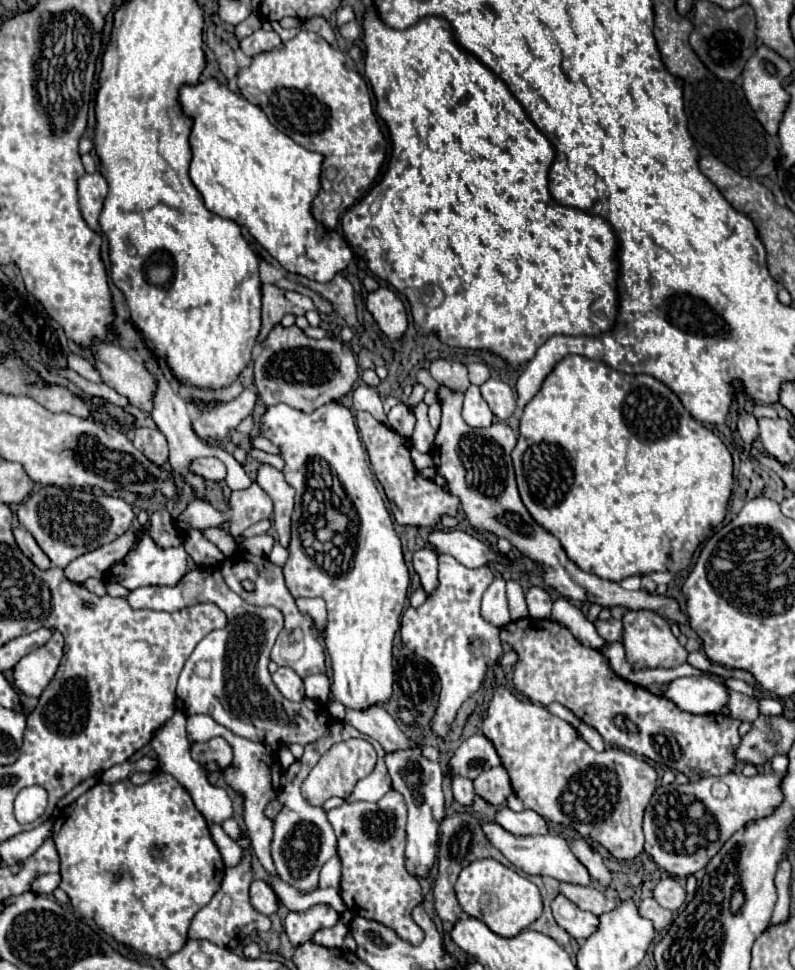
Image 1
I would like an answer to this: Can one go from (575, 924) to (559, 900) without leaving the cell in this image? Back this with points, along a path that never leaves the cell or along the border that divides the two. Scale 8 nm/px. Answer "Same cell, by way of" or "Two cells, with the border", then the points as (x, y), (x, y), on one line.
Same cell, by way of (564, 922), (556, 911)

